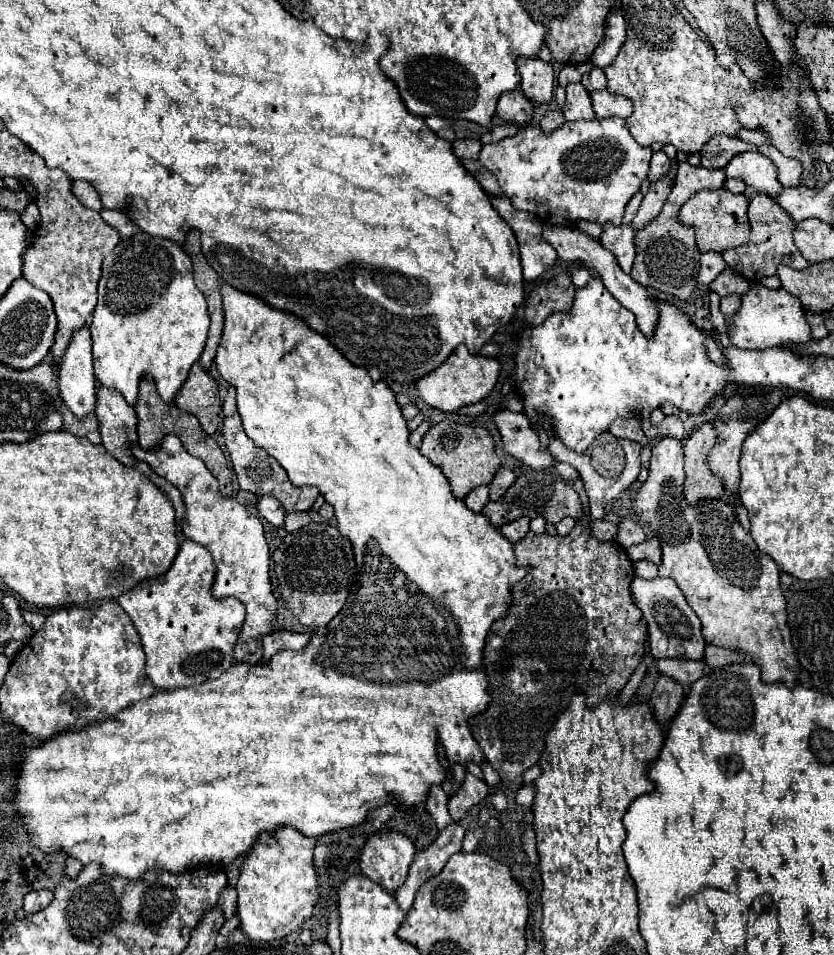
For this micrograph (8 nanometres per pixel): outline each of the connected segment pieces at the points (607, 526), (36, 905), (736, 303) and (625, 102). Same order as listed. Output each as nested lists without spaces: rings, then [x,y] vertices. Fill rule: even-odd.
[[[589,519],[589,531],[595,533],[595,537],[605,539],[605,541],[615,539],[615,533],[617,533],[615,523],[607,523],[607,521],[593,521],[593,519]]]
[[[47,889],[27,893],[27,895],[25,895],[25,901],[23,901],[23,911],[25,911],[25,915],[33,915],[33,913],[49,907],[51,899],[53,899],[53,891],[47,891]]]
[[[727,295],[721,299],[721,313],[725,317],[735,317],[741,309],[741,297],[739,295]]]
[[[607,89],[591,93],[591,103],[593,103],[593,111],[599,119],[603,119],[603,117],[627,119],[633,113],[633,103],[627,97],[609,93]]]

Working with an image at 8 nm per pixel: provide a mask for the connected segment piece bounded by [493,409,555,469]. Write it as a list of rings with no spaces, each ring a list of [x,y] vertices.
[[[501,409],[495,413],[493,423],[497,425],[503,437],[505,453],[509,453],[511,457],[523,461],[525,465],[533,469],[555,465],[555,459],[547,453],[547,449],[541,449],[539,437],[535,429],[527,423],[527,417],[523,413]]]

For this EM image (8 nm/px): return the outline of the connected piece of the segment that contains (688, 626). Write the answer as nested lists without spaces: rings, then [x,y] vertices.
[[[635,577],[631,583],[631,593],[637,607],[643,611],[649,623],[649,643],[651,643],[651,653],[655,659],[667,659],[667,657],[701,659],[703,657],[705,637],[701,633],[699,617],[691,611],[681,589],[677,587],[673,579],[655,577],[647,581],[647,579]]]

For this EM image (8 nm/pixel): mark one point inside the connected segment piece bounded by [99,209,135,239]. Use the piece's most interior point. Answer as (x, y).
(117, 218)

